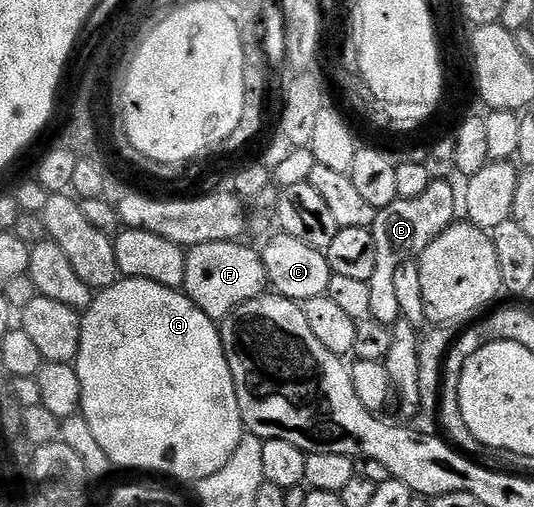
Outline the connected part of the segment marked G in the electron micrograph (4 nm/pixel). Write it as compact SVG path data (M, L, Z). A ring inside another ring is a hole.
M121 278L114 286L99 292L92 300L92 306L83 312L80 324L80 348L74 360L78 373L78 381L82 385L82 401L80 410L86 421L90 421L90 429L106 449L106 457L117 468L133 467L136 471L157 471L160 475L169 475L172 479L192 479L199 481L218 473L226 461L230 461L234 449L238 449L238 441L245 435L242 413L238 409L238 393L234 389L234 377L230 373L230 365L226 361L226 353L222 349L222 337L217 320L212 319L183 290L158 285L145 279Z

